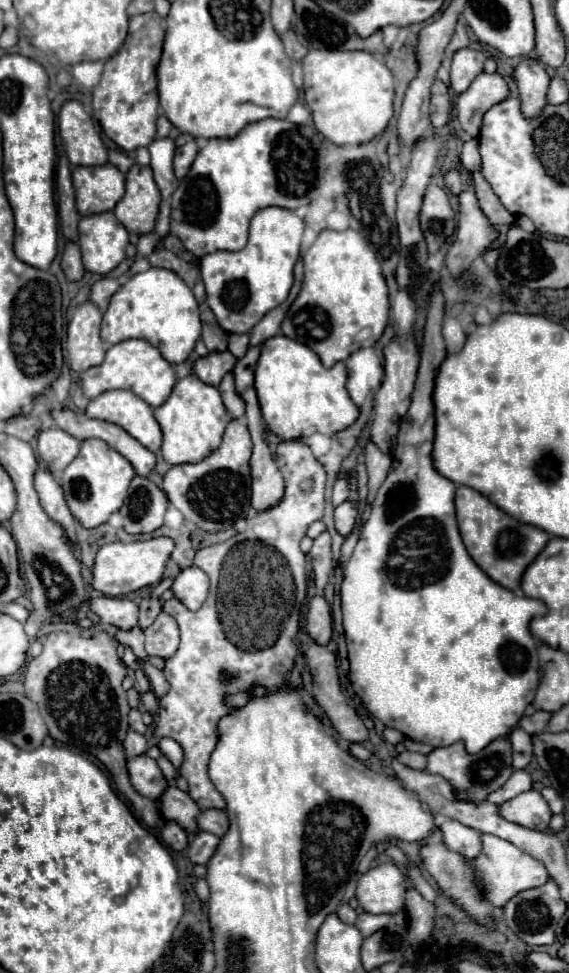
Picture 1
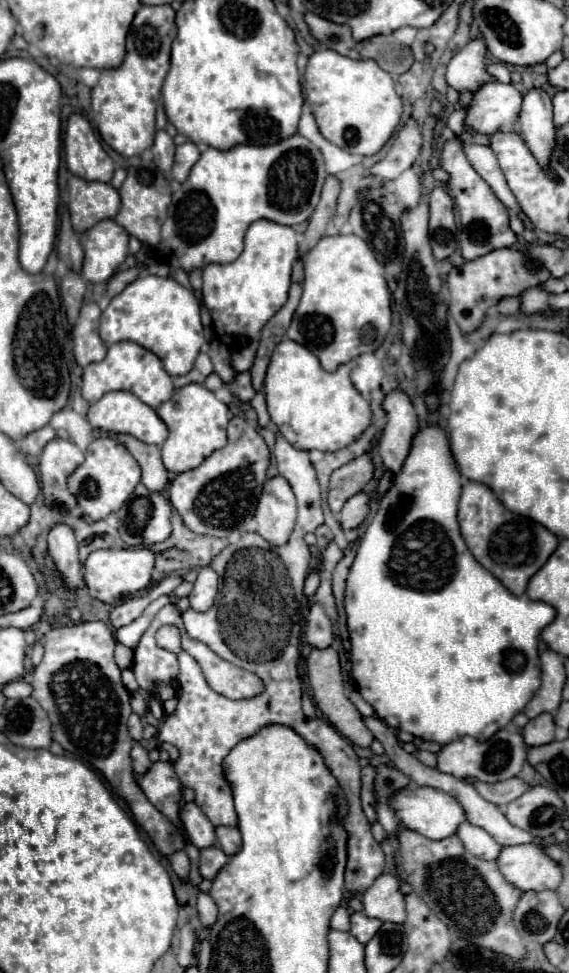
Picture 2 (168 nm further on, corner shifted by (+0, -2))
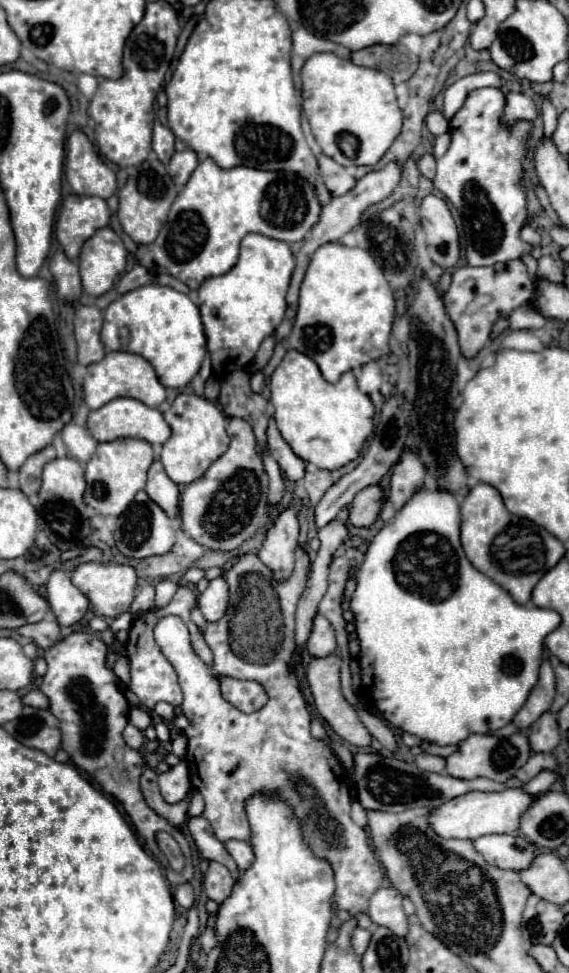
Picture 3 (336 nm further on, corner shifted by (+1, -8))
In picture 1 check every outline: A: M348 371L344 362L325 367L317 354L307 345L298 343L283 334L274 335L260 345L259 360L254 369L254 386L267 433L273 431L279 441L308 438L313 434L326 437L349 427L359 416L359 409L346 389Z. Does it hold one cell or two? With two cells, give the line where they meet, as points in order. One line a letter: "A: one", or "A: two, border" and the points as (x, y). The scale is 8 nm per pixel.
A: one

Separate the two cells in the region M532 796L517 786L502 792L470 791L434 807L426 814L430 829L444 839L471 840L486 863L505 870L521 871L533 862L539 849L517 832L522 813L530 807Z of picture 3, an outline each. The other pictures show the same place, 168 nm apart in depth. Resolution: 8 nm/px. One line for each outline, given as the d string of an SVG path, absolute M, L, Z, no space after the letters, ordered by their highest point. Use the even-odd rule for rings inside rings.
M509 786L502 792L470 791L434 807L426 814L426 820L430 829L444 839L473 840L488 834L513 835L518 833L519 820L532 800L532 796L527 795L520 786L516 789Z
M488 834L471 840L486 863L505 870L521 871L533 862L539 849L517 834Z

